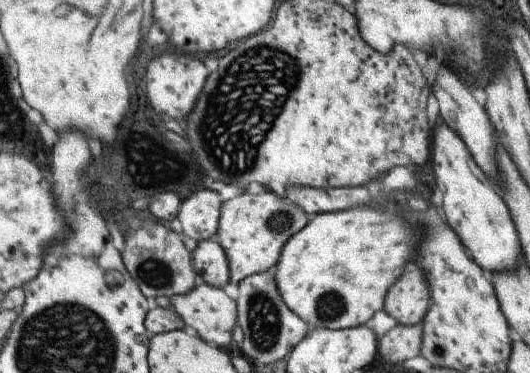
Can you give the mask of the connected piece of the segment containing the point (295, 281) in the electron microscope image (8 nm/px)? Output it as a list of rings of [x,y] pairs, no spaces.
[[[358,207],[354,210],[343,210],[335,213],[320,213],[310,220],[309,224],[305,226],[299,233],[290,237],[289,242],[286,244],[284,253],[282,253],[281,260],[278,261],[277,267],[277,285],[281,290],[282,298],[286,304],[296,311],[308,324],[312,324],[314,329],[349,329],[352,327],[362,326],[370,320],[377,312],[385,309],[385,300],[388,297],[389,290],[396,282],[401,280],[401,276],[405,272],[406,260],[412,254],[412,228],[408,222],[400,220],[396,214],[392,212],[384,212],[384,210],[374,210],[376,207]]]

